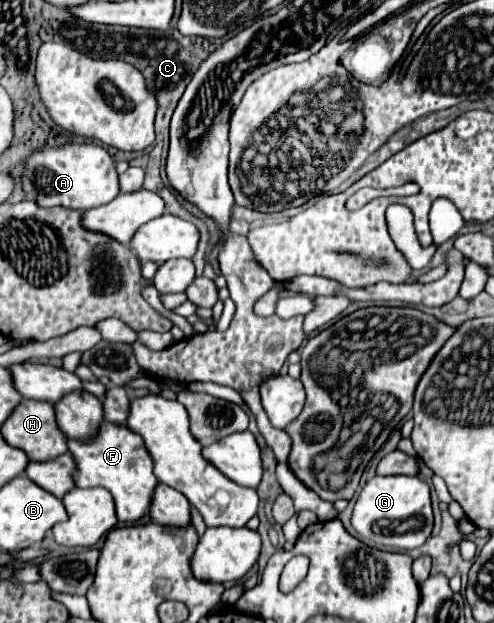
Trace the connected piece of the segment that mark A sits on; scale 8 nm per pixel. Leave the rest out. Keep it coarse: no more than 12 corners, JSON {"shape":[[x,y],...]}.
{"shape":[[97,144],[43,148],[25,160],[25,198],[89,210],[119,194]]}

